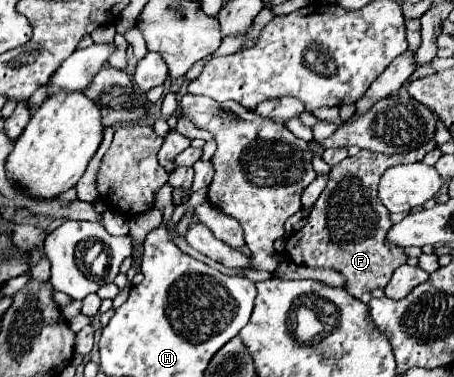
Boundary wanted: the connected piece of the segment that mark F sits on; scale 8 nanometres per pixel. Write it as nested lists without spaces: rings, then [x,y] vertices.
[[[431,140],[431,144],[425,144],[419,150],[397,156],[361,150],[357,156],[345,158],[333,166],[327,186],[313,206],[307,226],[287,238],[285,252],[289,260],[297,266],[325,266],[339,270],[347,278],[345,290],[355,298],[363,292],[371,292],[373,288],[385,288],[393,272],[407,262],[407,256],[397,246],[385,246],[385,234],[389,232],[391,220],[389,210],[385,210],[377,198],[377,182],[385,170],[397,164],[421,162],[423,156],[435,146],[437,144]]]

